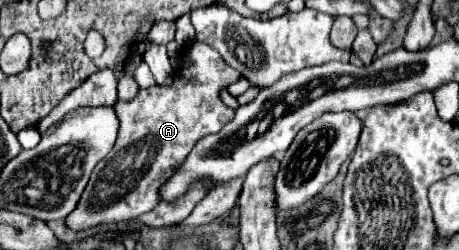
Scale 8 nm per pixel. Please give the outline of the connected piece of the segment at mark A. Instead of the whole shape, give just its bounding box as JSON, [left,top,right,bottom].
[65,42,241,232]

